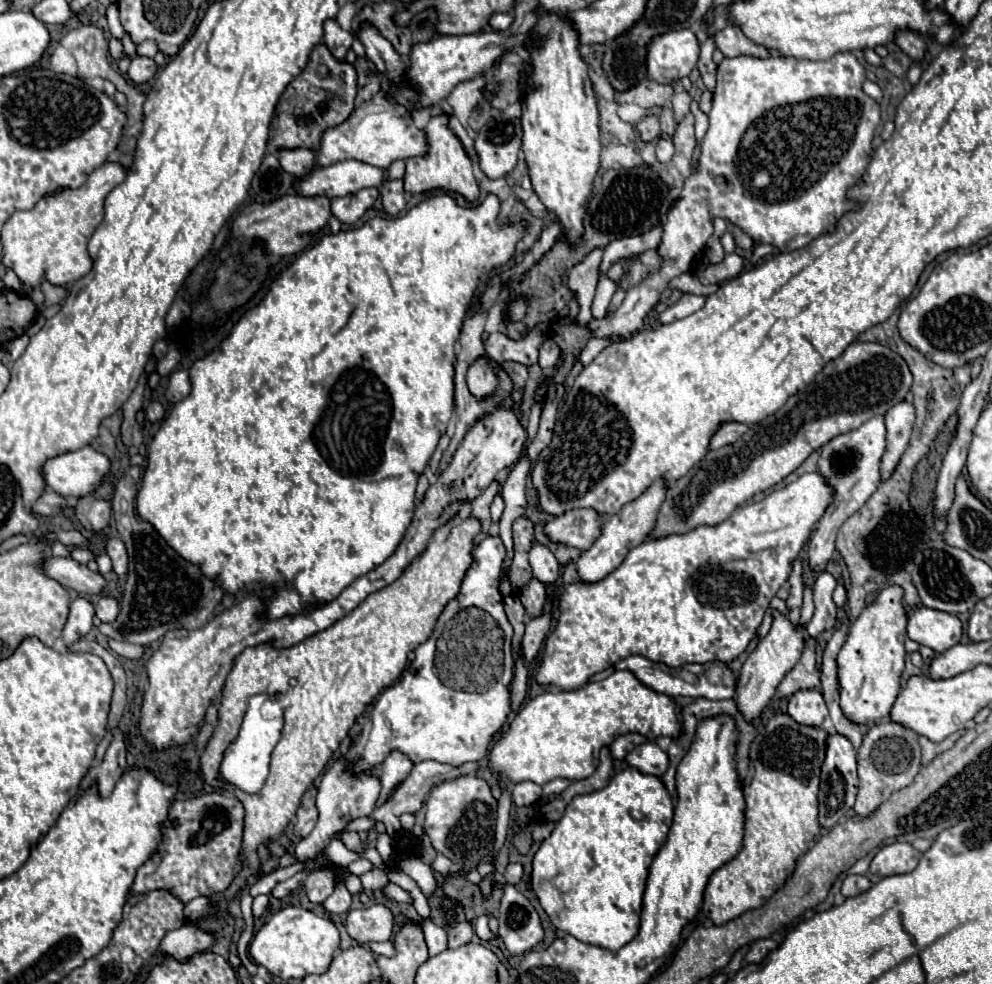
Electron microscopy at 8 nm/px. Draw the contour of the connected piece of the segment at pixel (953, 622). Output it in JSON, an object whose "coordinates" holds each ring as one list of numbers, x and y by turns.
{"coordinates":[[918,605,908,611,908,637,936,653,944,653,960,641,962,623,950,613]]}

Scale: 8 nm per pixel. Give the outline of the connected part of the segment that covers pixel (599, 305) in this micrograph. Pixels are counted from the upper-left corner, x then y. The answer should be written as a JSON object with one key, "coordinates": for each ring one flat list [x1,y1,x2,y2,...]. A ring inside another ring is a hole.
{"coordinates":[[598,279,598,287,596,287,596,297,594,297,594,303,592,303,592,315,594,319,602,319,606,315,606,309,608,309,608,303,614,295,618,287,612,287,612,283,608,283,608,279]]}

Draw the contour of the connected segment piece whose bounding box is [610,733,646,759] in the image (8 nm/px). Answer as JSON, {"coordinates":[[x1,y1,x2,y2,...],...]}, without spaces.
{"coordinates":[[620,735,612,745,610,745,610,755,612,759,624,759,628,751,632,751,636,745,642,745,646,743,646,739,642,735]]}

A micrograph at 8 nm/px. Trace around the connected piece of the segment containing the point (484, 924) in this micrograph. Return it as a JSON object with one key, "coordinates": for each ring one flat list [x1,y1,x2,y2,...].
{"coordinates":[[480,915,480,917,476,919,474,931,476,931,476,935,478,935,482,941,492,941,492,939,496,939,496,933,492,933,492,931,488,929,488,915]]}

